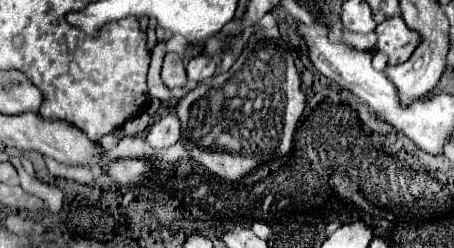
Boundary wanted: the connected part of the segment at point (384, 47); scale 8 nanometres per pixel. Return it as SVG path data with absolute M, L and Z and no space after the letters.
M391 16L377 26L377 50L389 56L389 64L399 64L407 60L413 50L421 44L419 32L411 30L401 16Z

